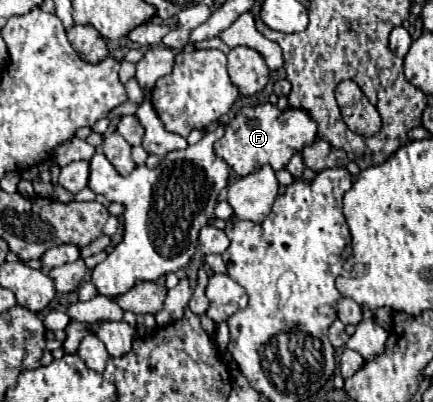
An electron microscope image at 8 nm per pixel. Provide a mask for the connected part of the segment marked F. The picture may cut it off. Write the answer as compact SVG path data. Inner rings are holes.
M264 102L240 108L236 116L226 124L224 136L214 144L214 152L238 176L246 176L264 164L270 164L274 170L284 168L288 160L296 152L302 152L306 144L312 144L314 138L316 138L316 122L304 110L296 108L280 110L278 106Z

